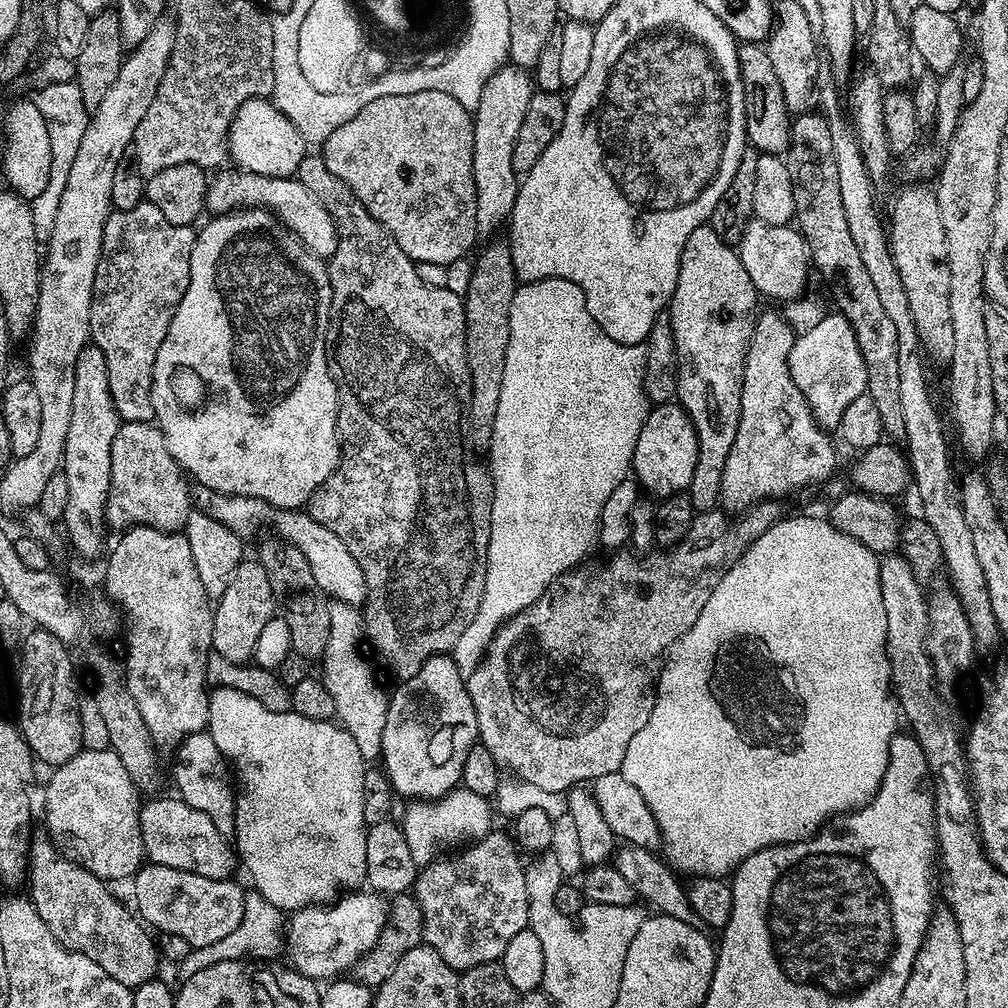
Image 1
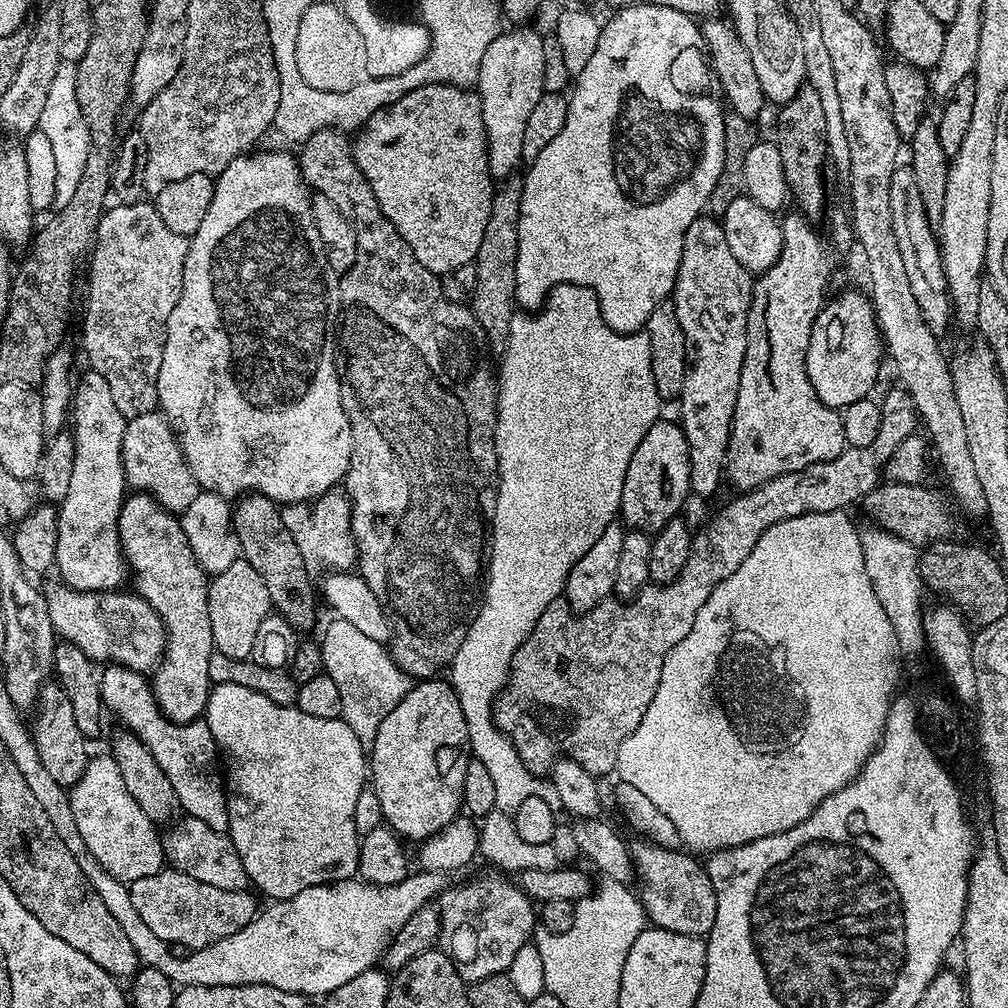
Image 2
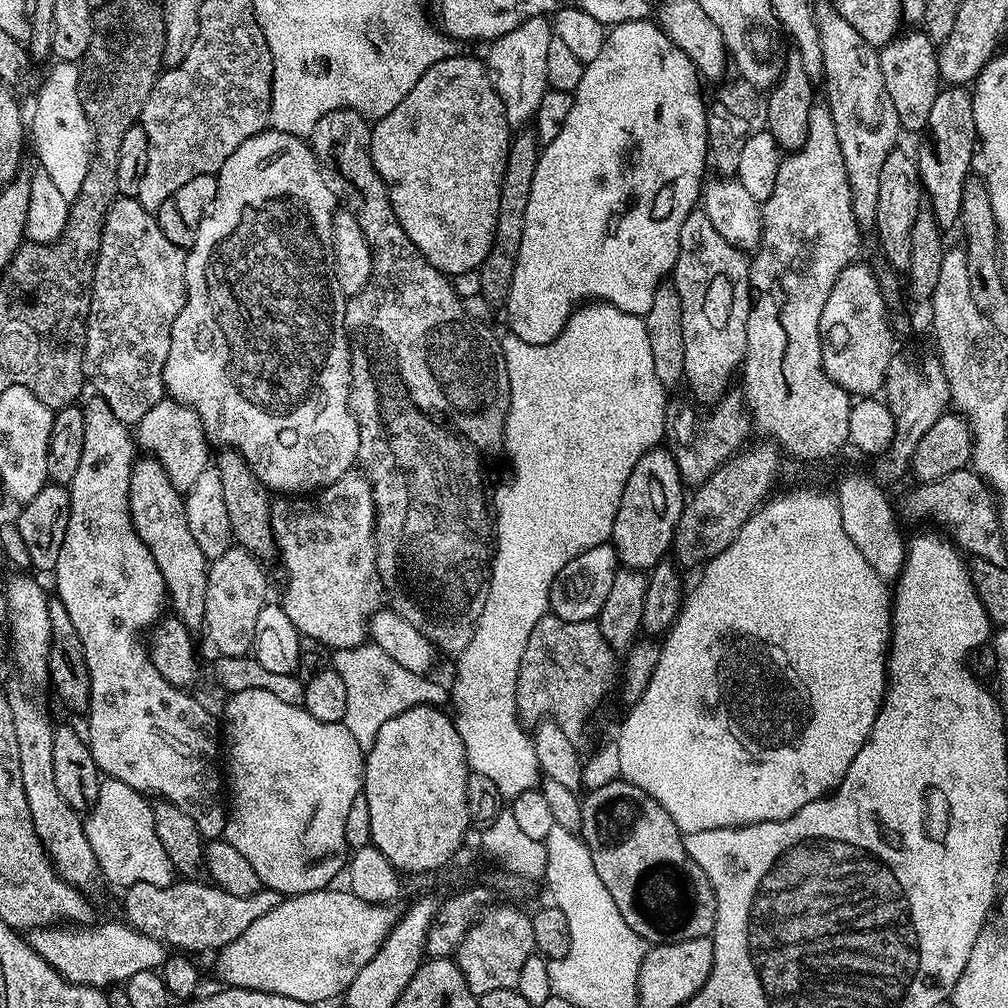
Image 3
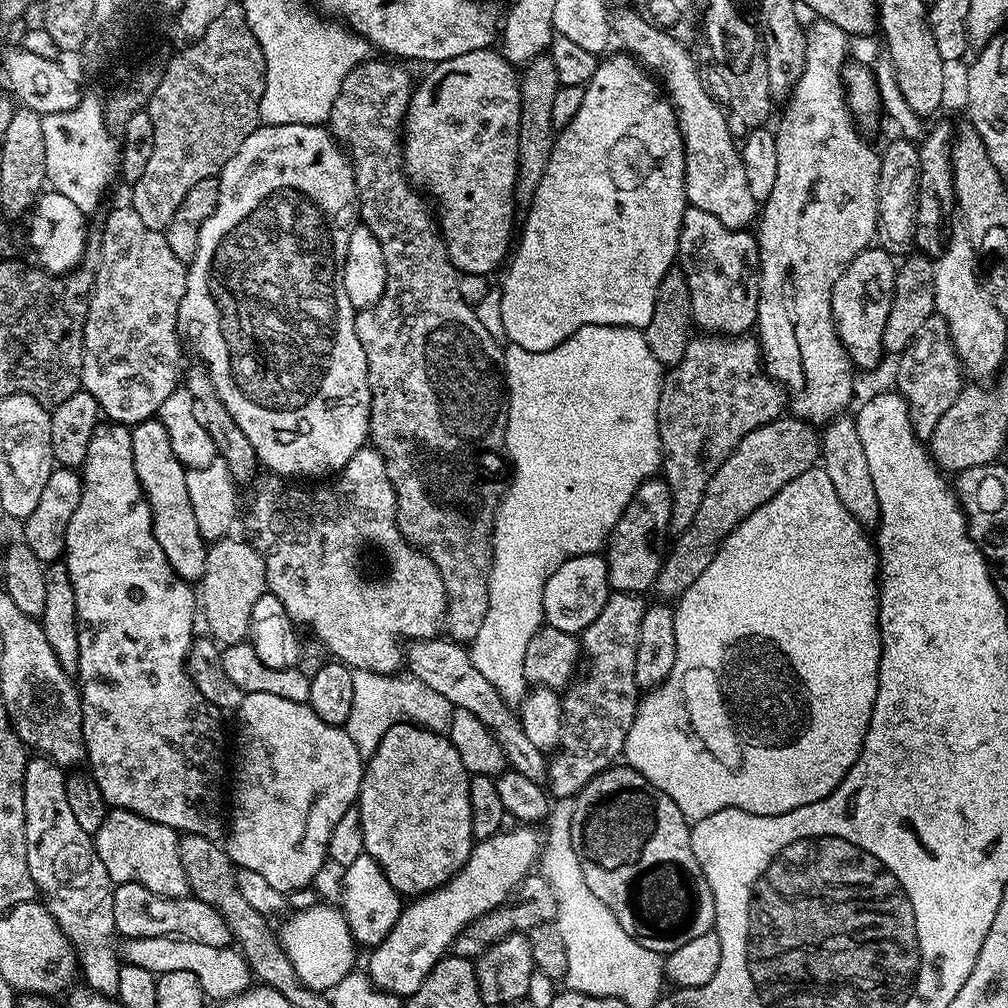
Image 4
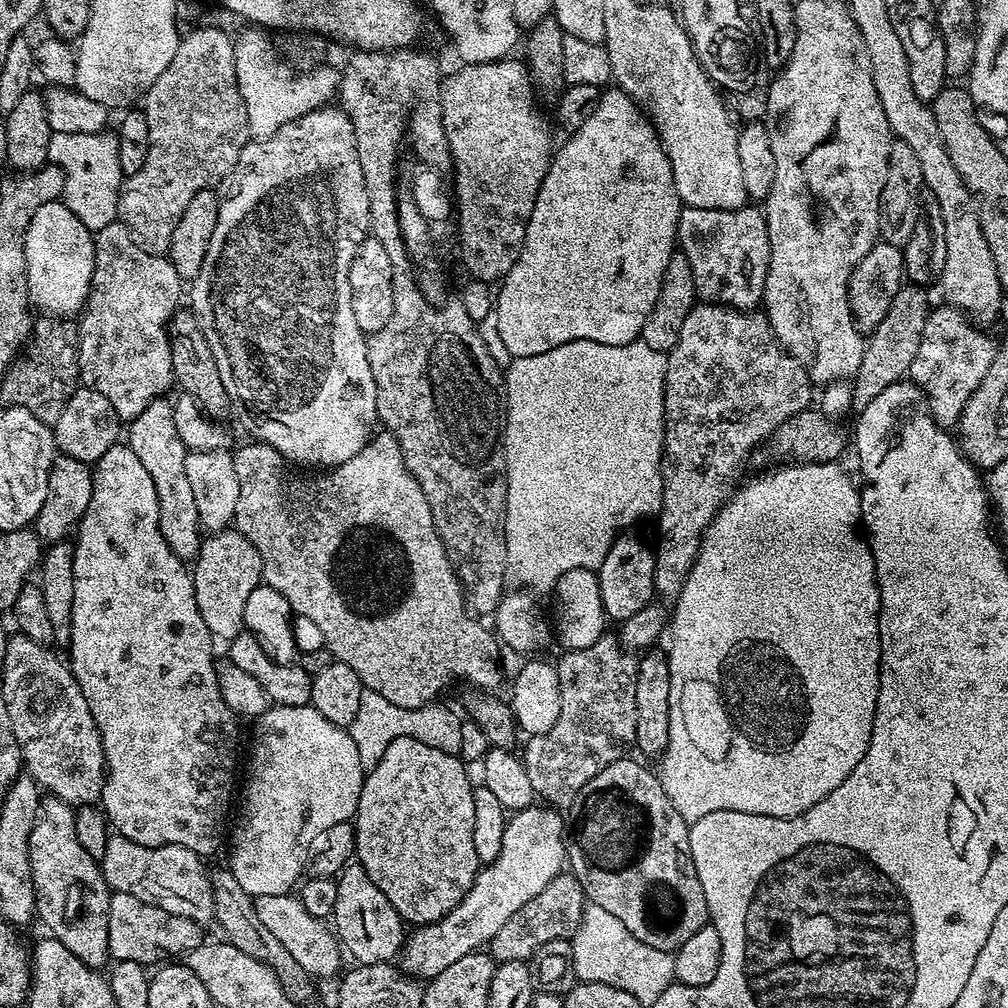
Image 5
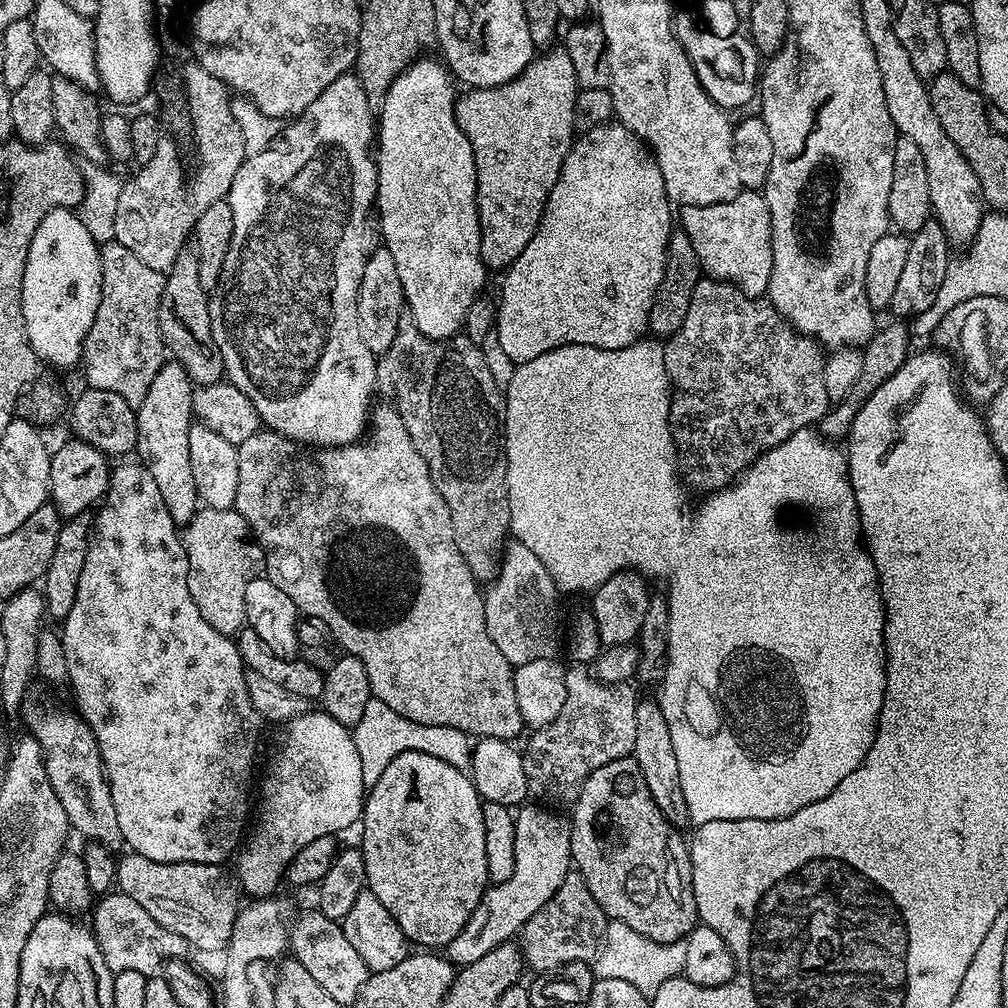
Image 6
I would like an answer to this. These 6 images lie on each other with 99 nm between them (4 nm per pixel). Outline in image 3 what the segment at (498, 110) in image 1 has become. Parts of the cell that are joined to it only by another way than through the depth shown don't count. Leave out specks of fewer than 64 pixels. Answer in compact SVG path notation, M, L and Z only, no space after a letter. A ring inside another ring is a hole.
M538 16L530 17L510 33L491 41L489 48L492 49L489 50L488 56L486 55L486 67L492 77L492 85L496 87L498 98L502 100L509 125L527 125L538 110L544 92L549 89L546 53L553 38L553 25L544 16Z

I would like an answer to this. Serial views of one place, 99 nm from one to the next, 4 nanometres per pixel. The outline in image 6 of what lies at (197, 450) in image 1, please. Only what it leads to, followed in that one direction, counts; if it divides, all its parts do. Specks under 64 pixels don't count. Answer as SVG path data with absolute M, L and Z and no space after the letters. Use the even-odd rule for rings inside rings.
M345 74L334 78L304 113L295 117L287 125L288 129L279 135L267 147L245 159L244 165L234 174L234 182L227 194L228 205L234 214L234 234L230 234L230 250L226 250L226 262L222 266L220 281L211 289L208 305L210 322L214 330L214 342L222 354L224 374L227 383L234 385L258 410L261 425L265 429L277 432L299 444L340 448L343 444L355 444L365 435L370 424L370 409L373 407L372 392L377 391L376 362L377 353L366 350L362 342L362 333L358 330L358 290L362 282L362 270L370 254L378 247L378 232L374 227L374 205L376 203L376 162L373 156L374 137L378 124L374 119L374 104L369 100L362 82L355 74Z

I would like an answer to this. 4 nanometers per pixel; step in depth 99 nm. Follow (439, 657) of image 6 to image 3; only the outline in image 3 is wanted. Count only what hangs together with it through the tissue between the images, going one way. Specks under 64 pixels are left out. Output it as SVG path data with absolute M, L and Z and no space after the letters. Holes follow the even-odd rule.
M353 470L342 474L342 478L338 478L338 482L328 485L327 488L319 489L315 494L292 494L287 498L273 499L270 526L276 539L278 560L284 563L282 603L286 610L286 618L290 618L290 622L294 622L294 626L300 631L301 636L318 638L318 642L322 642L330 650L353 648L365 643L366 637L369 635L369 620L382 608L382 601L385 599L384 587L380 581L378 562L376 561L376 507L374 506L372 484L368 481L368 477L364 475L363 471Z

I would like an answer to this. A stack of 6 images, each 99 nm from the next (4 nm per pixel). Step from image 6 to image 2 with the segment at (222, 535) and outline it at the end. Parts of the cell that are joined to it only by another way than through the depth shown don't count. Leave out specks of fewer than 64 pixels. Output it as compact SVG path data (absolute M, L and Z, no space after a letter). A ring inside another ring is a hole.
M242 558L233 562L227 570L222 570L222 574L211 577L208 585L208 609L210 610L210 634L213 649L226 654L226 658L239 660L251 657L254 650L254 638L258 634L258 625L262 623L262 618L266 618L273 611L270 590L266 590L266 582L262 582L258 570L254 570L254 566L250 566L250 562Z

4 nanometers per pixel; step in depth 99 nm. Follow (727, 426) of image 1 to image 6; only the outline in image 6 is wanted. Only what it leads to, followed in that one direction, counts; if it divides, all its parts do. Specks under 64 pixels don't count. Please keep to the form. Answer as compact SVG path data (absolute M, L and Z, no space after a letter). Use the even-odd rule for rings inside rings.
M741 190L730 202L710 206L683 205L678 224L694 245L701 269L711 279L724 280L748 296L763 297L768 290L770 270L774 266L772 219L768 203L756 190Z

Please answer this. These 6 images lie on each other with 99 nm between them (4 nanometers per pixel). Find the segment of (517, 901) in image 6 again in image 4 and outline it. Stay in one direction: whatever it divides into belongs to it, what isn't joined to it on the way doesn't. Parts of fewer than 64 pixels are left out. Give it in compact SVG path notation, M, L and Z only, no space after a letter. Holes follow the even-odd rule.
M516 826L513 832L508 831L501 830L495 832L490 838L476 840L472 845L470 858L456 876L441 888L436 888L425 896L415 897L401 909L394 929L390 934L386 934L382 943L371 949L372 957L368 960L366 974L378 988L401 998L413 996L418 986L422 986L422 982L430 974L432 967L449 955L460 931L482 914L494 910L500 904L505 904L508 897L524 883L526 877L537 867L542 851L542 836L541 833L540 835L536 833L537 829L532 826Z

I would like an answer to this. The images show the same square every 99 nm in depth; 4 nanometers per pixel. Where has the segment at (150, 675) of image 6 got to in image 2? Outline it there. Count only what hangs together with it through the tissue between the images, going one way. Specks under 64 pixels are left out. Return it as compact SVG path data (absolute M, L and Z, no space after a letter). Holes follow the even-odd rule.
M85 371L84 377L77 379L72 394L70 409L71 434L74 438L74 470L70 477L70 490L64 500L59 501L57 514L57 554L55 571L60 571L59 579L76 591L106 592L121 587L126 576L124 552L120 549L118 518L120 508L126 499L126 485L122 470L122 438L126 418L110 394L110 386L102 374ZM108 666L100 676L98 691L105 709L108 708L125 724L129 733L140 739L154 756L177 794L181 809L210 826L210 830L227 833L228 797L222 772L216 769L218 749L204 719L176 724L164 715L152 693L151 683L132 669Z

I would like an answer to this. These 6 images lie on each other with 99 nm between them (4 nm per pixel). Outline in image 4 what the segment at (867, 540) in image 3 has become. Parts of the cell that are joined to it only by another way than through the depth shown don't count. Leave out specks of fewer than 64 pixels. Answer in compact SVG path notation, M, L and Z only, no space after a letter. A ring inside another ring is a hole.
M841 414L823 427L820 442L820 464L830 474L830 483L846 510L861 526L875 526L880 522L878 493L870 479L870 465L866 462L866 450L862 450L862 438L858 438L858 426L851 415Z

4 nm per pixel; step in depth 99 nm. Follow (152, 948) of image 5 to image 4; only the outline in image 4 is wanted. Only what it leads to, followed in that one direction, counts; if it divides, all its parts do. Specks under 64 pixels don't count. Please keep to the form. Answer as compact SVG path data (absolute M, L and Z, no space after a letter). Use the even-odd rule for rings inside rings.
M134 882L116 885L114 926L124 940L179 936L182 940L193 940L202 942L205 946L218 946L219 948L227 948L233 943L232 931L230 926L226 926L226 918L222 918L222 914L218 914L214 906L197 900L191 894L178 898L156 896L154 890L146 890L146 886Z

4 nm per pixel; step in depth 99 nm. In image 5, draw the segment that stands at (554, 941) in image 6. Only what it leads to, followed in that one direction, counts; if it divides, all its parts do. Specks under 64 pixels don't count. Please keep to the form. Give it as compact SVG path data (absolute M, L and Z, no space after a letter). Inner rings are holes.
M561 871L559 876L538 894L538 898L530 898L498 934L487 944L487 951L493 960L503 962L505 960L531 961L539 948L546 946L546 942L554 942L571 937L580 927L580 921L584 918L586 897L578 878L571 871Z

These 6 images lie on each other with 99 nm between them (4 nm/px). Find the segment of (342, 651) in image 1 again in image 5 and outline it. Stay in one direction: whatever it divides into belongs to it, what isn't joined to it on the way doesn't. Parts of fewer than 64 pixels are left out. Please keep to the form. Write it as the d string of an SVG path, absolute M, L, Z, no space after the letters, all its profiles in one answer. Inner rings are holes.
M366 690L362 694L358 718L354 718L350 729L354 746L358 746L358 762L362 762L365 770L378 766L382 754L386 754L386 746L390 746L394 738L418 738L418 742L426 742L426 746L434 746L434 750L459 753L462 746L461 717L456 717L446 705L440 703L423 704L421 708L403 708L386 702L382 694Z

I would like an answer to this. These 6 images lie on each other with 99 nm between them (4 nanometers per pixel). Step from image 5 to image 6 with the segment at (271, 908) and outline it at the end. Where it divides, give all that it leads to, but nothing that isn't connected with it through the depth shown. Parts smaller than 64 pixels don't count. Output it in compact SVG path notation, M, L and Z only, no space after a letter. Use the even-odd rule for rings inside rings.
M319 910L304 912L290 924L290 952L306 971L314 977L314 982L334 998L334 1002L342 1002L346 1006L355 1005L356 996L369 978L366 962L358 958L354 946L346 938L343 927L337 921L326 918Z

